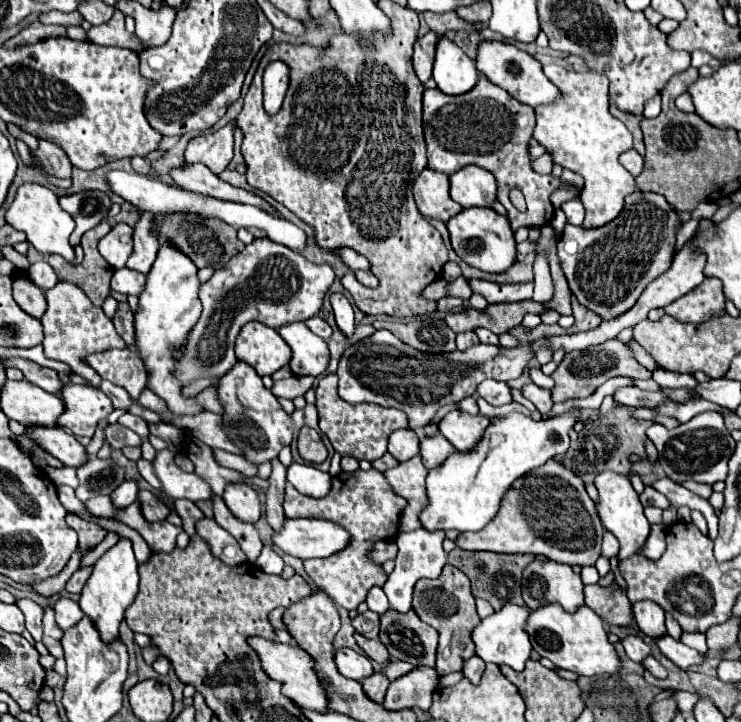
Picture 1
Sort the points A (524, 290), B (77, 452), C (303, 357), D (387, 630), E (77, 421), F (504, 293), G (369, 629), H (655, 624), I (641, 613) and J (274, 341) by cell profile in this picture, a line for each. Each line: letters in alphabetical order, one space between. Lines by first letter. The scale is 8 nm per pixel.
A F
B
C
D
E
G
H I
J

